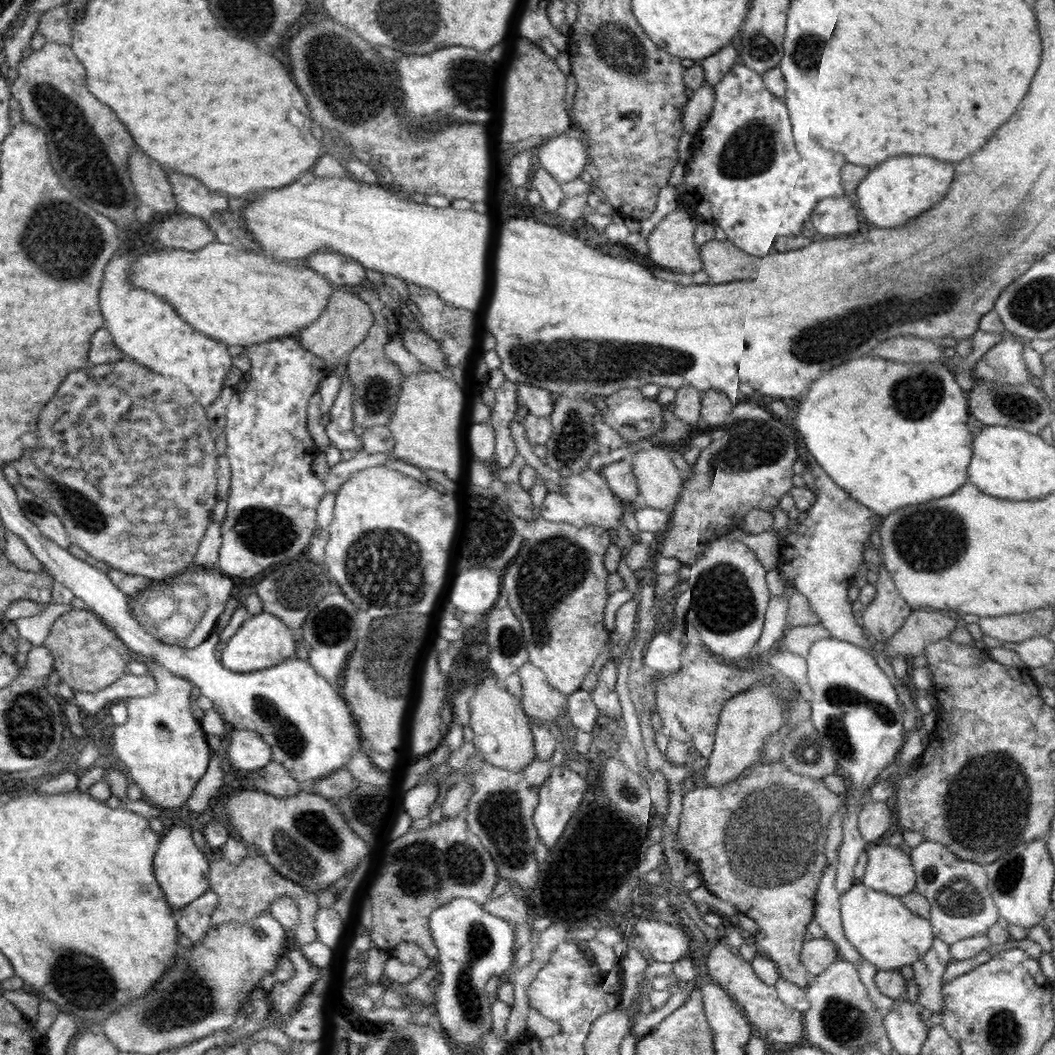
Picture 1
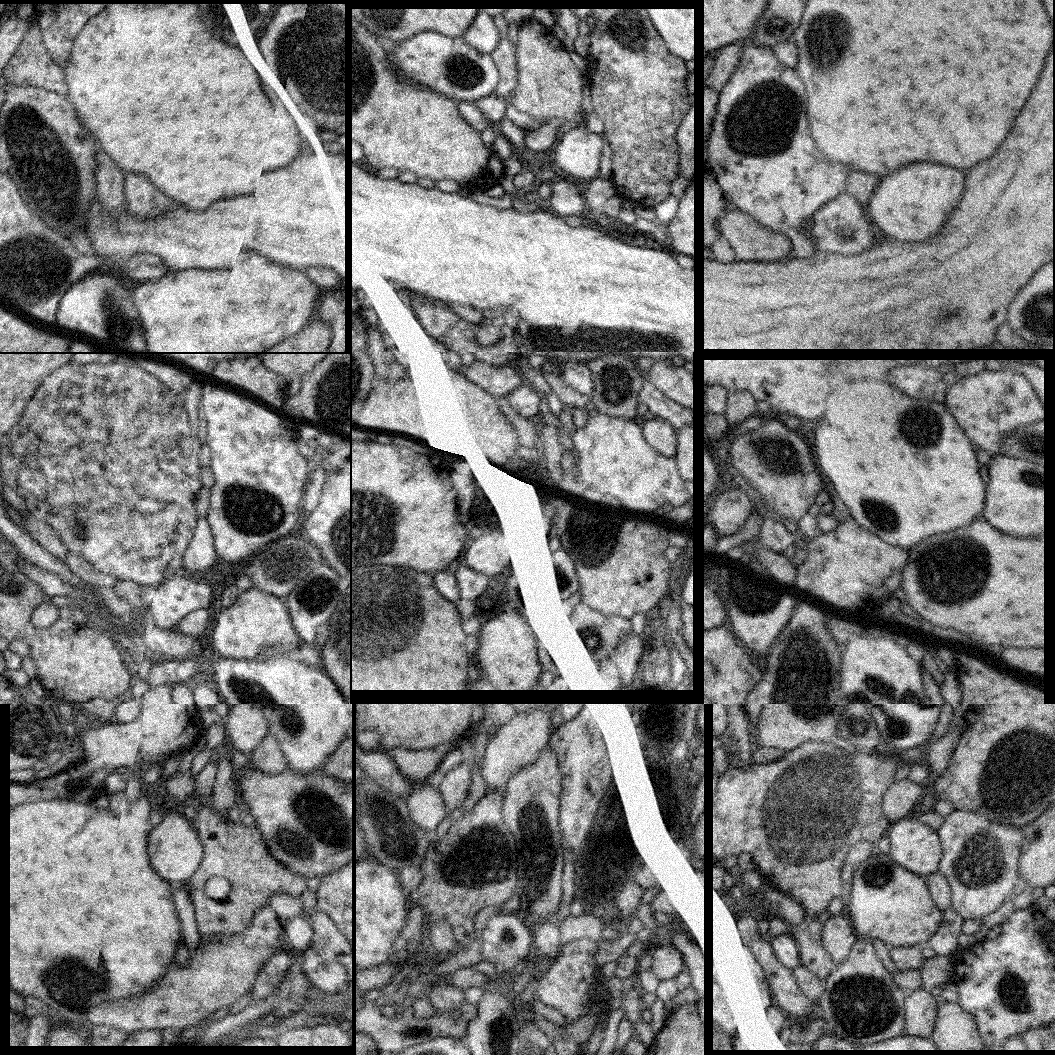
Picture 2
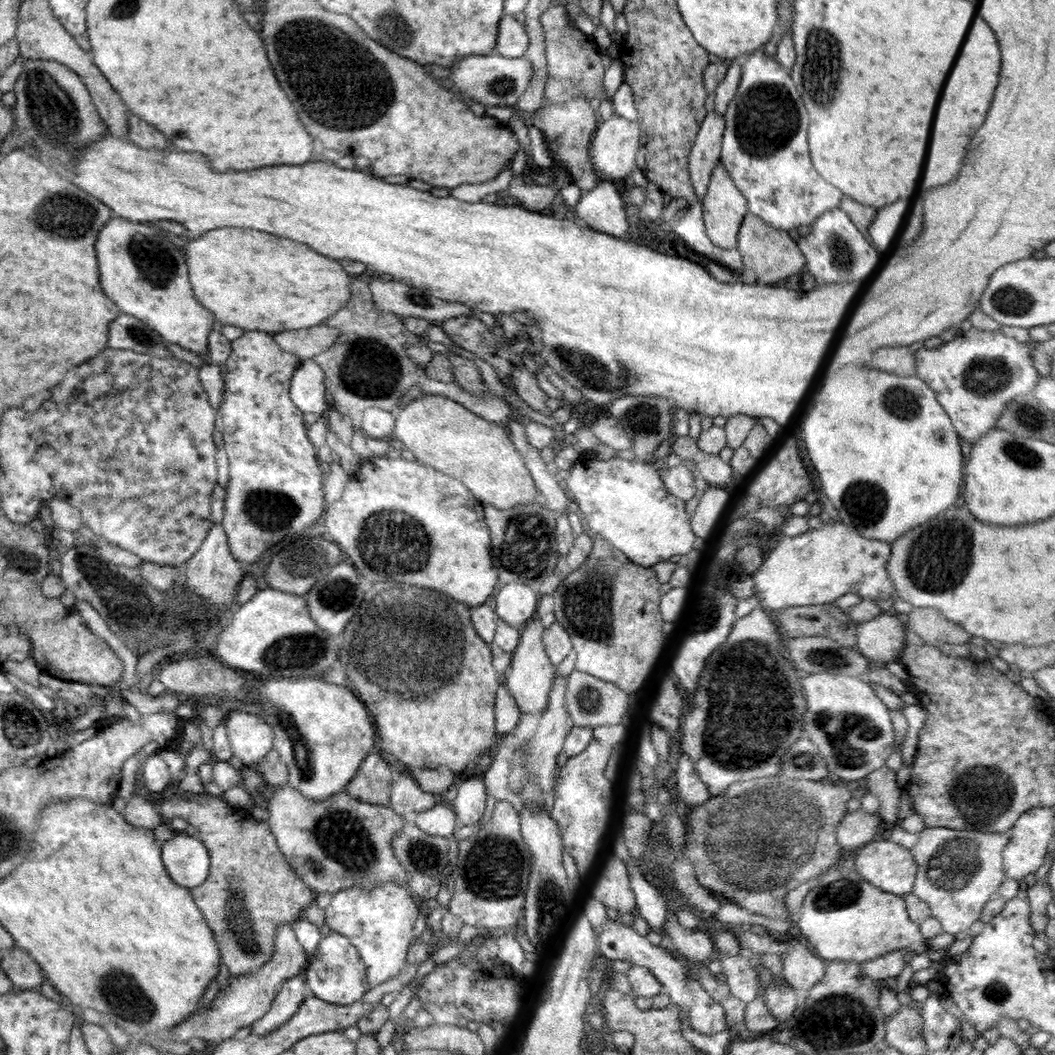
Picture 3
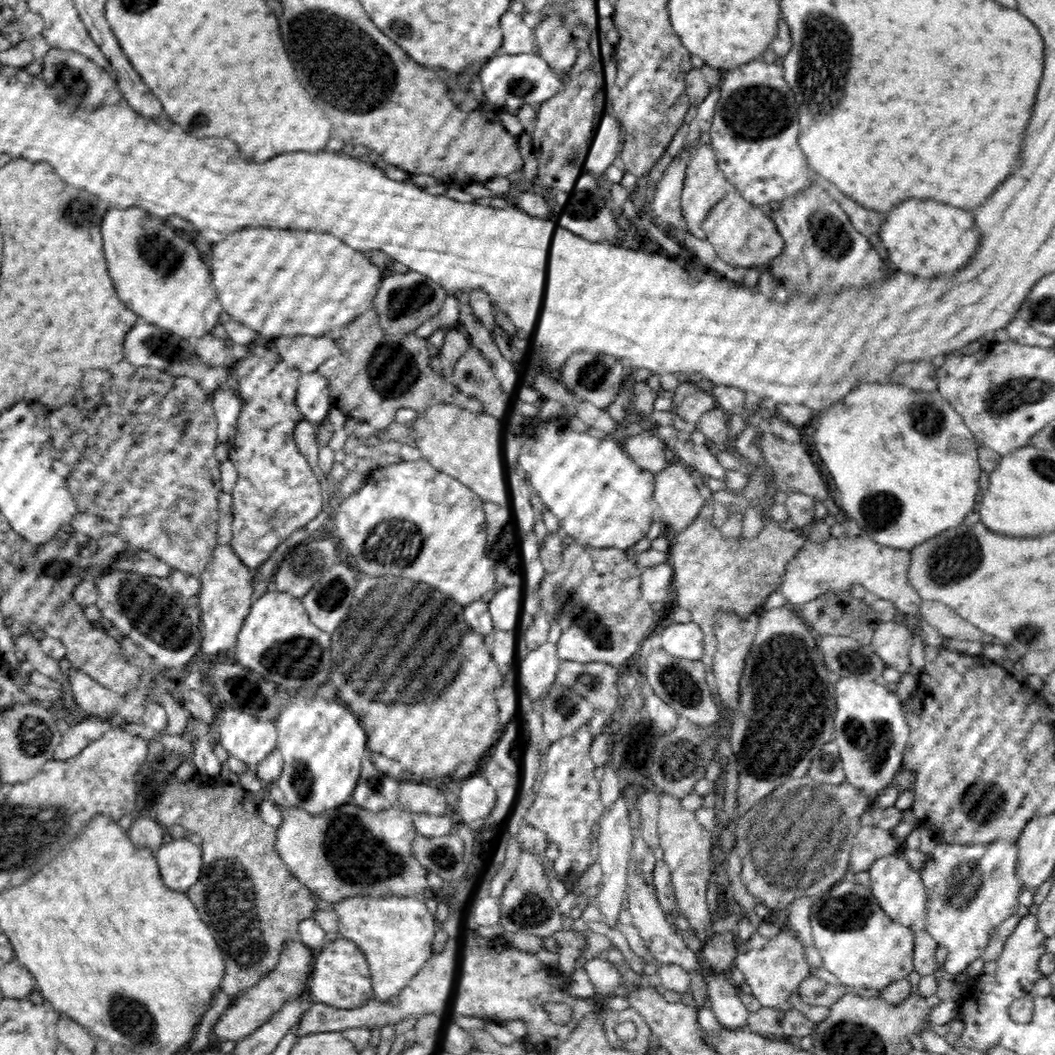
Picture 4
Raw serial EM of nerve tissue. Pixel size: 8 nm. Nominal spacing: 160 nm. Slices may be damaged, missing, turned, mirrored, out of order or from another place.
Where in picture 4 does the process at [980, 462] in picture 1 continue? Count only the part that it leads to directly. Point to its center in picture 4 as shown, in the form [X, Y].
[1034, 493]

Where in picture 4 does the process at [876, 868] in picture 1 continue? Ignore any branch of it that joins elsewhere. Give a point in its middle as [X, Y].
[899, 890]

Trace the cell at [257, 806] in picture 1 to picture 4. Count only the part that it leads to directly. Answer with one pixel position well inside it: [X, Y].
[350, 852]

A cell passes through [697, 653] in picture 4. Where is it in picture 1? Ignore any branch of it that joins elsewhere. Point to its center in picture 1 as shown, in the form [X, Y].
[663, 655]

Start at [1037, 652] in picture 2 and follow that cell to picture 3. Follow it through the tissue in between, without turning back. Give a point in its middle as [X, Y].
[1030, 659]

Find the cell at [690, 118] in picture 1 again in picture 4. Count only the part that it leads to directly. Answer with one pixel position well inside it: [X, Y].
[667, 207]

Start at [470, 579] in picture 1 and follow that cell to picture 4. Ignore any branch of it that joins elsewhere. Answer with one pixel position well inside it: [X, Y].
[509, 606]

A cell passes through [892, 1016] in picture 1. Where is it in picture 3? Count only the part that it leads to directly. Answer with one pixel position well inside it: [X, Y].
[904, 1029]

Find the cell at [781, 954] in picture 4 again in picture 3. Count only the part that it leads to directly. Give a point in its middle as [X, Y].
[742, 973]

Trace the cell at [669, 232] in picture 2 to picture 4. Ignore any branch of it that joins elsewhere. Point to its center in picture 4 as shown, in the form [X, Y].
[704, 186]

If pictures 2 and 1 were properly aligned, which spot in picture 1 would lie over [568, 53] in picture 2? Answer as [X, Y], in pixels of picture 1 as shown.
[559, 58]

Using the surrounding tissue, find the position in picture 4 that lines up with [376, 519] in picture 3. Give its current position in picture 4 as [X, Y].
[375, 524]

